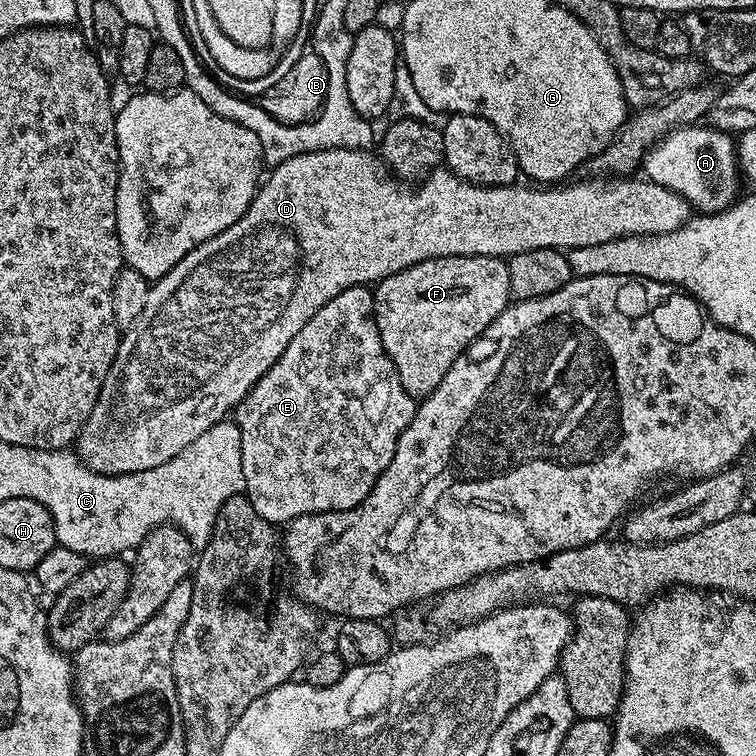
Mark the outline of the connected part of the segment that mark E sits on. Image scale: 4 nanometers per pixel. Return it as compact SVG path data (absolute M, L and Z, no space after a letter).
M355 284L352 288L342 290L342 294L338 294L339 300L360 300L360 318L356 322L316 322L318 314L314 314L314 318L310 318L310 322L306 322L306 326L302 326L302 330L298 330L298 334L294 334L290 346L286 346L286 350L280 355L278 362L274 362L274 366L270 366L270 370L266 370L264 377L248 391L244 401L237 404L234 409L234 419L242 434L242 478L246 478L243 495L248 497L252 508L258 510L258 514L262 514L262 518L266 518L274 525L287 525L288 521L299 516L341 512L358 506L372 492L382 470L393 460L394 450L402 430L416 416L415 397L412 397L402 386L398 372L382 346L376 317L373 314L372 293L373 291L367 285L362 284Z

